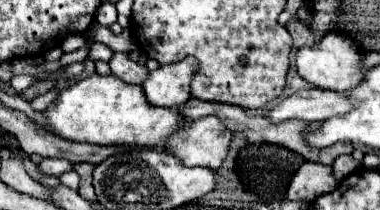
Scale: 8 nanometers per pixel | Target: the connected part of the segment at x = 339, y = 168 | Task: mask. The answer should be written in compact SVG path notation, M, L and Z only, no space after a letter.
M343 154L338 156L338 158L336 158L336 162L332 164L332 168L334 168L334 176L337 181L341 181L346 178L346 176L352 174L358 166L360 166L360 164L352 158L351 154Z

